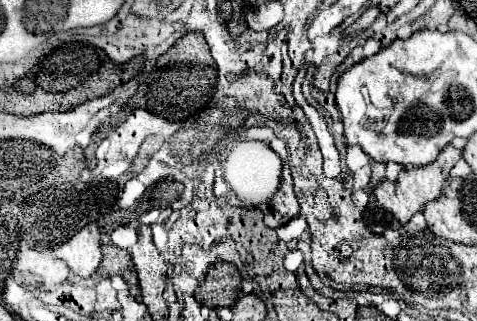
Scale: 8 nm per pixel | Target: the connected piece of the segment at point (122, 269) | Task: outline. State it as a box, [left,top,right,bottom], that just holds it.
[97,244,139,294]

